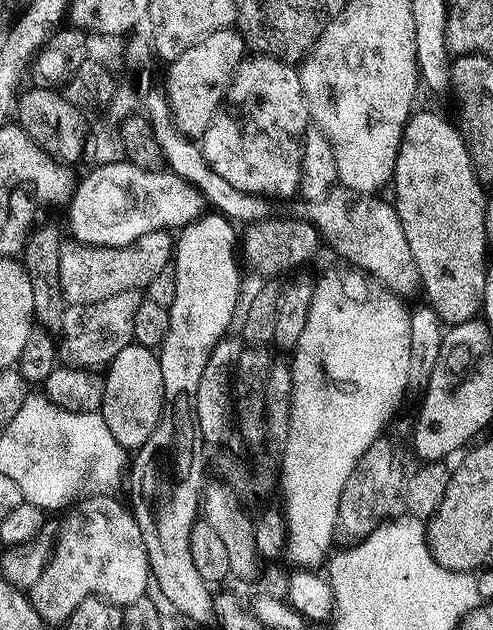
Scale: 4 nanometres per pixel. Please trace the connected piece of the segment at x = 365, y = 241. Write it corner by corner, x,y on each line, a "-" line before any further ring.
334,187
316,201
306,202
305,217
314,225
320,238
331,244
332,251
340,253
351,264
348,266
366,271
383,288
408,299
421,289
417,263
413,251
409,251
409,239
405,239
405,227
401,227
394,204
381,198
373,193

